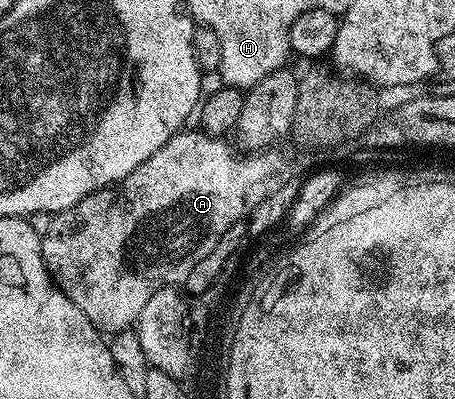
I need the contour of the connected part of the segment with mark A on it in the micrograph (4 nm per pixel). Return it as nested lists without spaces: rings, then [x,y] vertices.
[[[201,129],[190,130],[179,131],[164,146],[156,149],[156,153],[152,153],[152,157],[148,157],[148,161],[144,161],[144,165],[136,165],[136,169],[132,169],[132,173],[128,173],[128,177],[122,179],[120,189],[114,185],[101,187],[99,191],[92,192],[76,205],[57,212],[48,225],[48,233],[41,236],[42,260],[50,278],[54,280],[54,285],[74,302],[76,309],[80,309],[80,313],[84,313],[84,317],[88,317],[88,321],[92,321],[92,325],[99,333],[122,331],[125,327],[133,328],[137,324],[144,305],[148,305],[152,293],[165,287],[178,287],[185,284],[188,273],[191,273],[204,257],[213,252],[224,233],[227,233],[230,227],[241,224],[242,214],[246,211],[246,195],[248,195],[248,189],[242,183],[242,179],[248,173],[247,168],[238,164],[238,159],[234,156],[233,149],[226,144],[225,138],[208,135]]]

